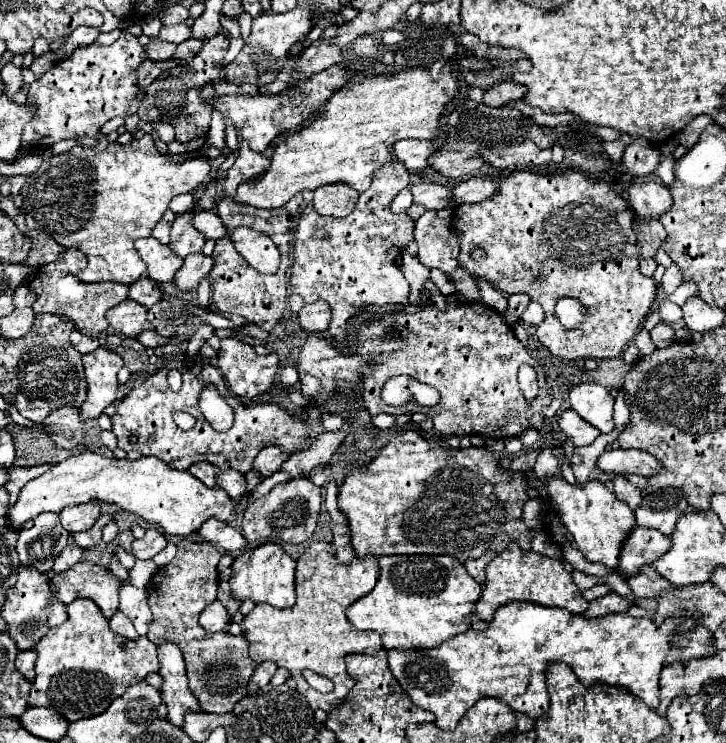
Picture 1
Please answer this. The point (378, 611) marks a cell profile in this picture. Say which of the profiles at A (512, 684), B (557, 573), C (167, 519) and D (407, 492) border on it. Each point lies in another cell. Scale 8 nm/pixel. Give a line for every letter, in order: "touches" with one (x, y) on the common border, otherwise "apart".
A: touches (429, 648)
B: touches (476, 601)
C: apart
D: touches (423, 554)

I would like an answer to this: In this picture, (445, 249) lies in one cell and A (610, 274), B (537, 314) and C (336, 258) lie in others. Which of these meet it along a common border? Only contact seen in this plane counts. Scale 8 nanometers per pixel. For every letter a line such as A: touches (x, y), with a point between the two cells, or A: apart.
A: touches (459, 252)
B: apart
C: touches (413, 230)

